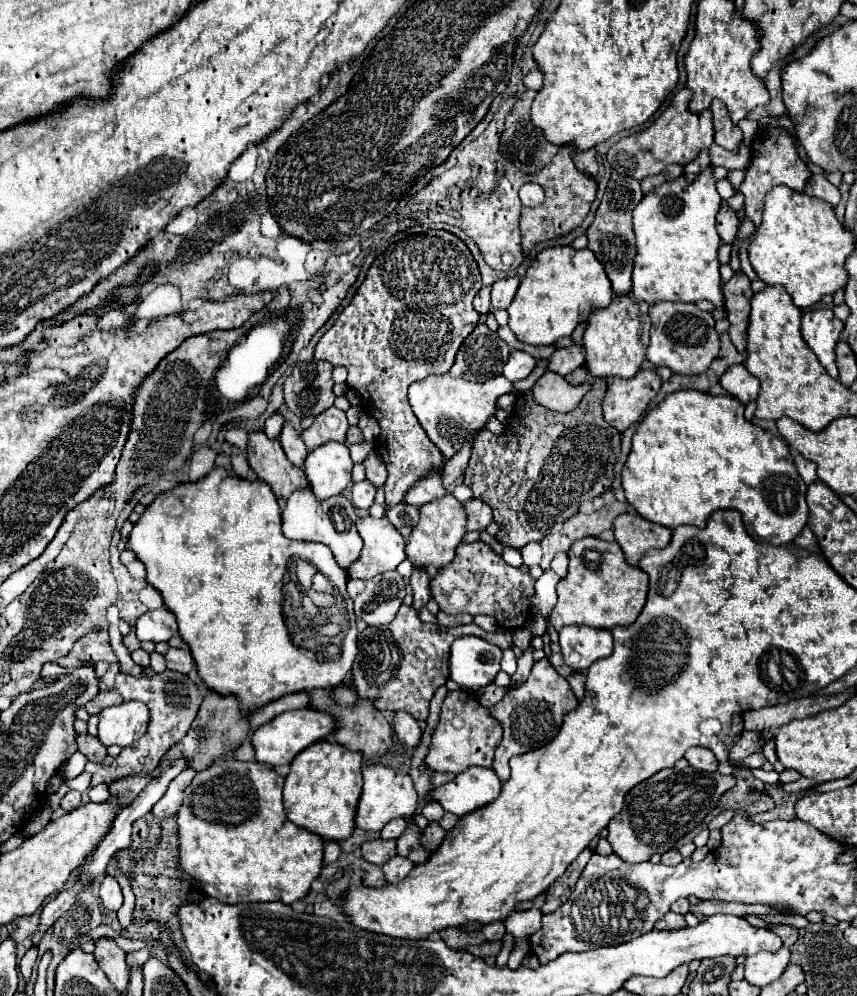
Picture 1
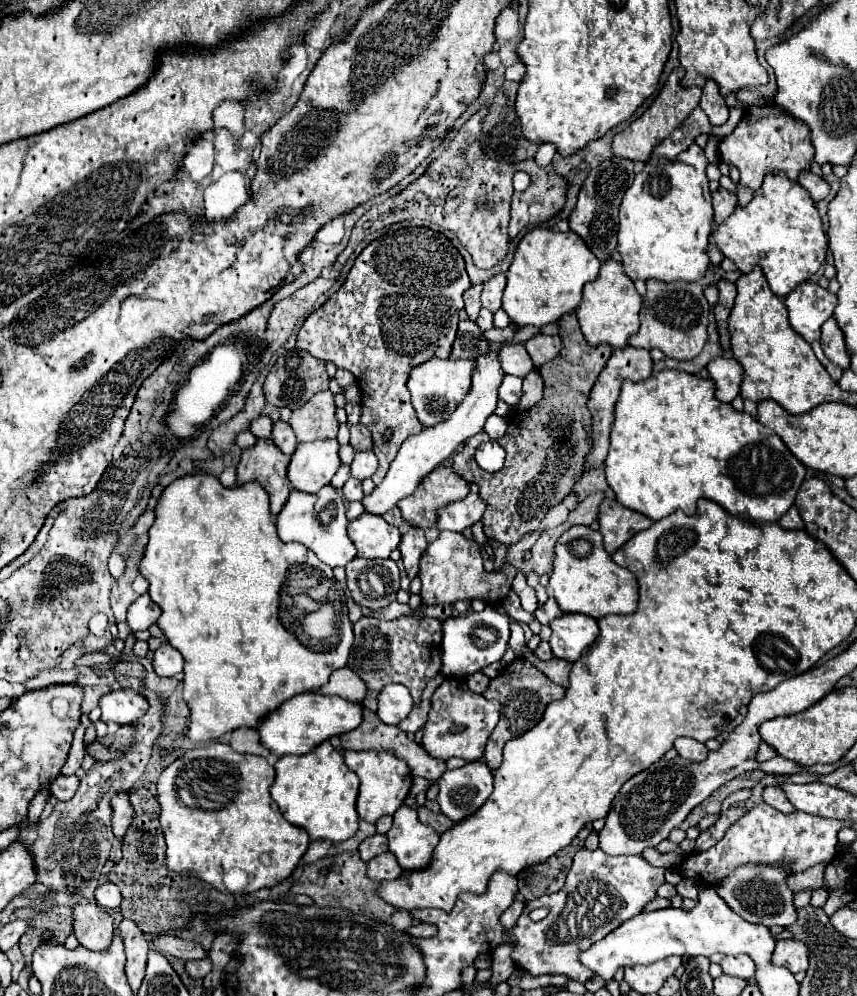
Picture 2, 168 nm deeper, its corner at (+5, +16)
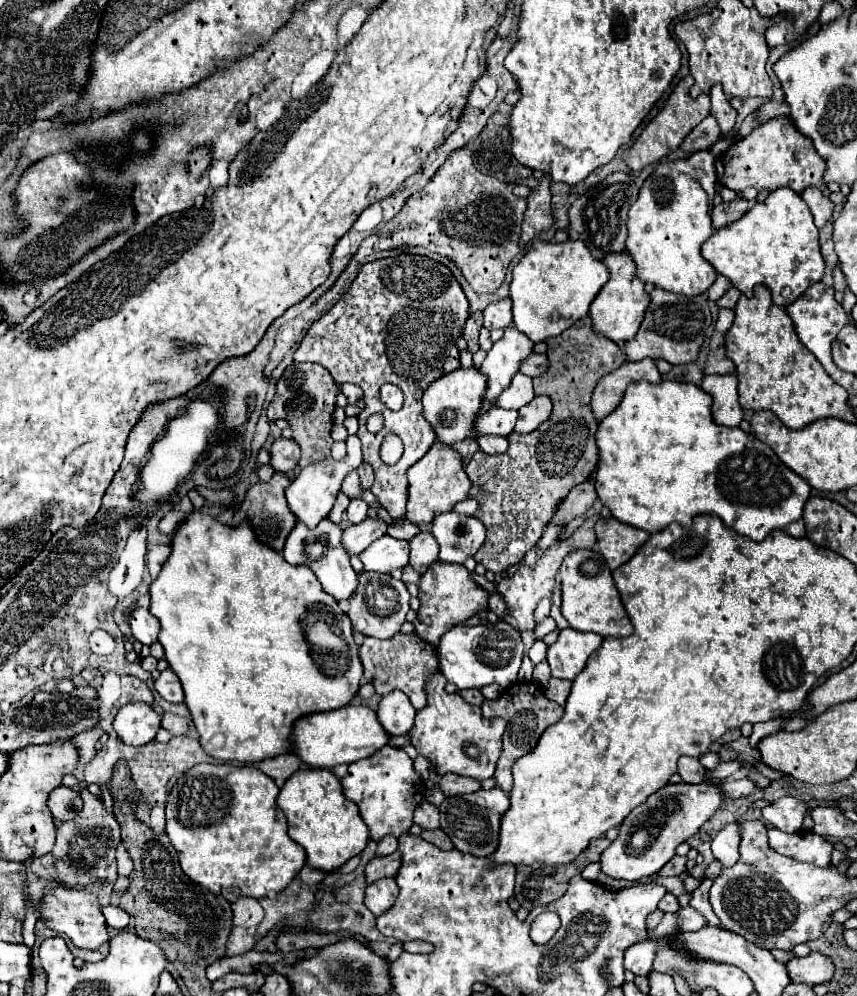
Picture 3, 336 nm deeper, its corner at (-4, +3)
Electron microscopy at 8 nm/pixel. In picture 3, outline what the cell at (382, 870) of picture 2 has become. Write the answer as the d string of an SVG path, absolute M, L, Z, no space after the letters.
M387 877L387 879L381 879L379 883L373 883L367 887L365 891L365 907L375 915L383 915L387 909L391 909L391 905L395 903L397 899L397 883L393 877Z

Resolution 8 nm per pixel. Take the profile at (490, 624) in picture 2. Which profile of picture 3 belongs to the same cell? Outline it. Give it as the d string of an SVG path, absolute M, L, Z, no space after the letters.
M483 623L483 625L455 625L441 637L437 647L439 669L449 683L455 683L459 689L481 689L485 685L497 683L503 689L517 683L517 671L521 667L525 647L521 635L509 623Z

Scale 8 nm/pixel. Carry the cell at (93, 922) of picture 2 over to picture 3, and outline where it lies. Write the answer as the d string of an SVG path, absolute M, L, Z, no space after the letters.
M55 883L51 887L51 891L41 897L39 915L45 919L47 929L63 933L65 937L71 939L71 943L75 947L95 951L95 949L99 949L99 945L109 941L107 923L105 923L105 917L101 913L99 899L93 891L89 891L85 887L67 887L63 883Z

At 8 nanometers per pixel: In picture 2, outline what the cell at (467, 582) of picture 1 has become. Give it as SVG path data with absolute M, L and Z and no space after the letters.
M440 532L440 536L428 544L420 560L420 580L422 590L420 596L424 604L452 604L456 600L482 600L486 606L502 606L508 592L512 590L512 580L516 576L516 568L512 564L504 564L496 572L484 570L482 552L486 548L478 544L474 538L464 538L460 532Z

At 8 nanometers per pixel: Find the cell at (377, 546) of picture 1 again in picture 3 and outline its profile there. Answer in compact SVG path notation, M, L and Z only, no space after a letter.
M383 535L375 539L359 559L365 565L365 571L391 573L393 569L403 569L409 563L409 543Z

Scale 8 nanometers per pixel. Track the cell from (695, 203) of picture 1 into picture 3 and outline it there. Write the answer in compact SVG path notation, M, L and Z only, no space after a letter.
M695 151L685 159L677 161L663 161L655 167L653 175L645 179L637 201L629 207L627 219L627 251L637 263L637 273L643 283L653 283L659 289L673 291L679 295L701 295L705 293L711 283L715 281L715 269L701 259L701 245L711 237L711 205L707 193L715 193L715 157L709 151Z

